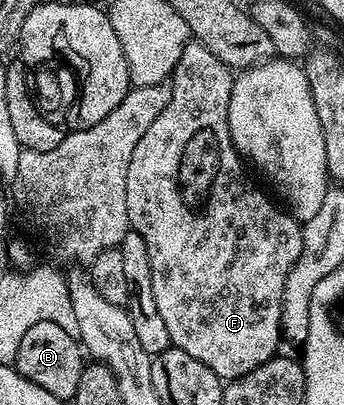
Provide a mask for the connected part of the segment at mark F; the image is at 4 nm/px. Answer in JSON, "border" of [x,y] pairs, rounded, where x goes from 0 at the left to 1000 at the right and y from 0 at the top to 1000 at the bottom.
{"border":[[[567,99],[547,101],[541,119],[529,119],[529,138],[517,138],[517,158],[494,195],[494,257],[471,267],[471,286],[459,286],[459,296],[448,296],[448,306],[424,316],[413,346],[401,346],[401,365],[390,365],[390,385],[378,385],[378,415],[366,425],[372,556],[401,573],[401,583],[413,583],[413,593],[424,593],[424,622],[436,622],[436,681],[448,691],[448,741],[459,751],[471,793],[483,800],[483,820],[494,820],[500,854],[564,879],[564,889],[587,889],[587,899],[599,899],[599,909],[610,909],[610,919],[622,919],[645,938],[715,928],[738,919],[738,909],[773,899],[773,889],[805,881],[817,837],[820,731],[849,654],[866,642],[866,632],[878,632],[884,570],[881,556],[834,516],[811,506],[802,511],[738,452],[709,442],[712,402],[680,365],[663,304],[677,190],[677,175],[657,158],[645,158],[645,148],[634,148],[634,138],[610,128],[610,119]]]}

